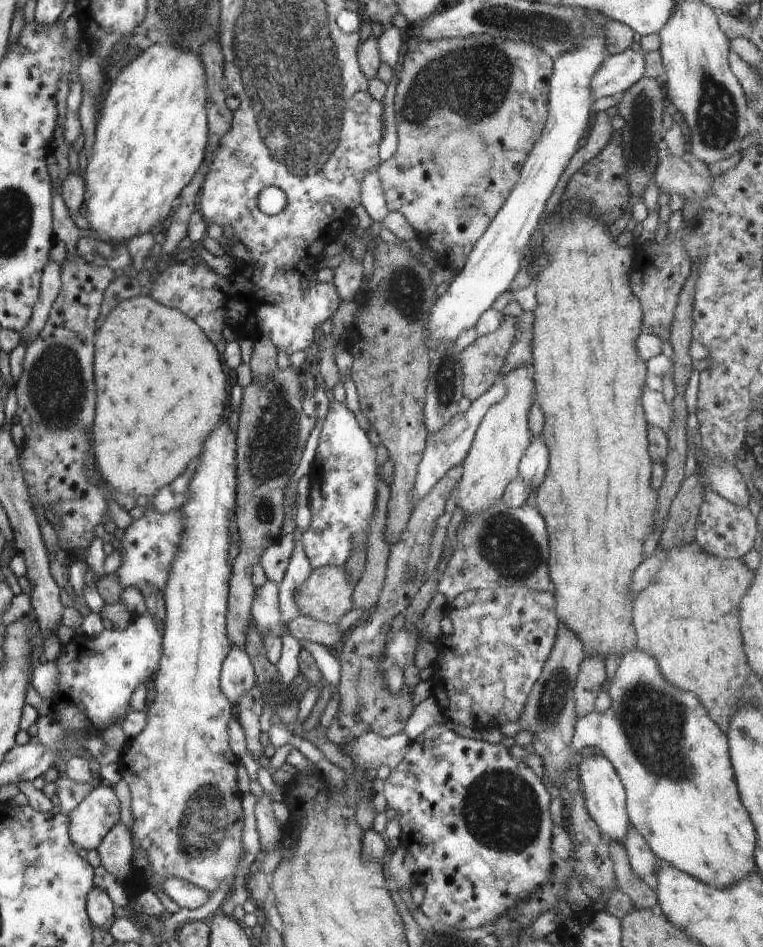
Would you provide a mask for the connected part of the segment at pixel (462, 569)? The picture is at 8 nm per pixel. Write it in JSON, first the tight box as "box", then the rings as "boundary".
{"box":[438,498,554,600],"boundary":[[[500,498],[482,512],[463,518],[456,533],[454,554],[438,583],[438,591],[447,600],[468,589],[494,590],[505,586],[553,592],[554,584],[548,576],[548,529],[531,501],[524,506],[506,506]]]}

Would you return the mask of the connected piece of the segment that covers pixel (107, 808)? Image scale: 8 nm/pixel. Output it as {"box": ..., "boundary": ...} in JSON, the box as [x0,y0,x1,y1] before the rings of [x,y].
{"box":[69,783,120,850],"boundary":[[[109,783],[94,787],[69,814],[70,838],[85,850],[97,850],[120,818],[120,800]]]}

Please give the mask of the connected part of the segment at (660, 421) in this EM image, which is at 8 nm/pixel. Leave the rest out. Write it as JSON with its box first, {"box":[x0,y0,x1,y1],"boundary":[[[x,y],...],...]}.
{"box":[640,385,674,433],"boundary":[[[646,385],[642,386],[640,404],[642,404],[644,416],[650,426],[656,426],[665,433],[670,430],[670,426],[674,422],[674,406],[664,400],[662,393],[650,389]]]}

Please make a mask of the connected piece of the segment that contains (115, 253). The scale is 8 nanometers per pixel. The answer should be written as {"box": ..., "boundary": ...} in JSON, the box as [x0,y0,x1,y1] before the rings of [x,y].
{"box":[76,237,132,270],"boundary":[[[82,237],[76,244],[76,252],[84,262],[94,266],[114,266],[114,270],[122,270],[132,264],[132,257],[126,245],[112,242],[99,242],[95,238]]]}

